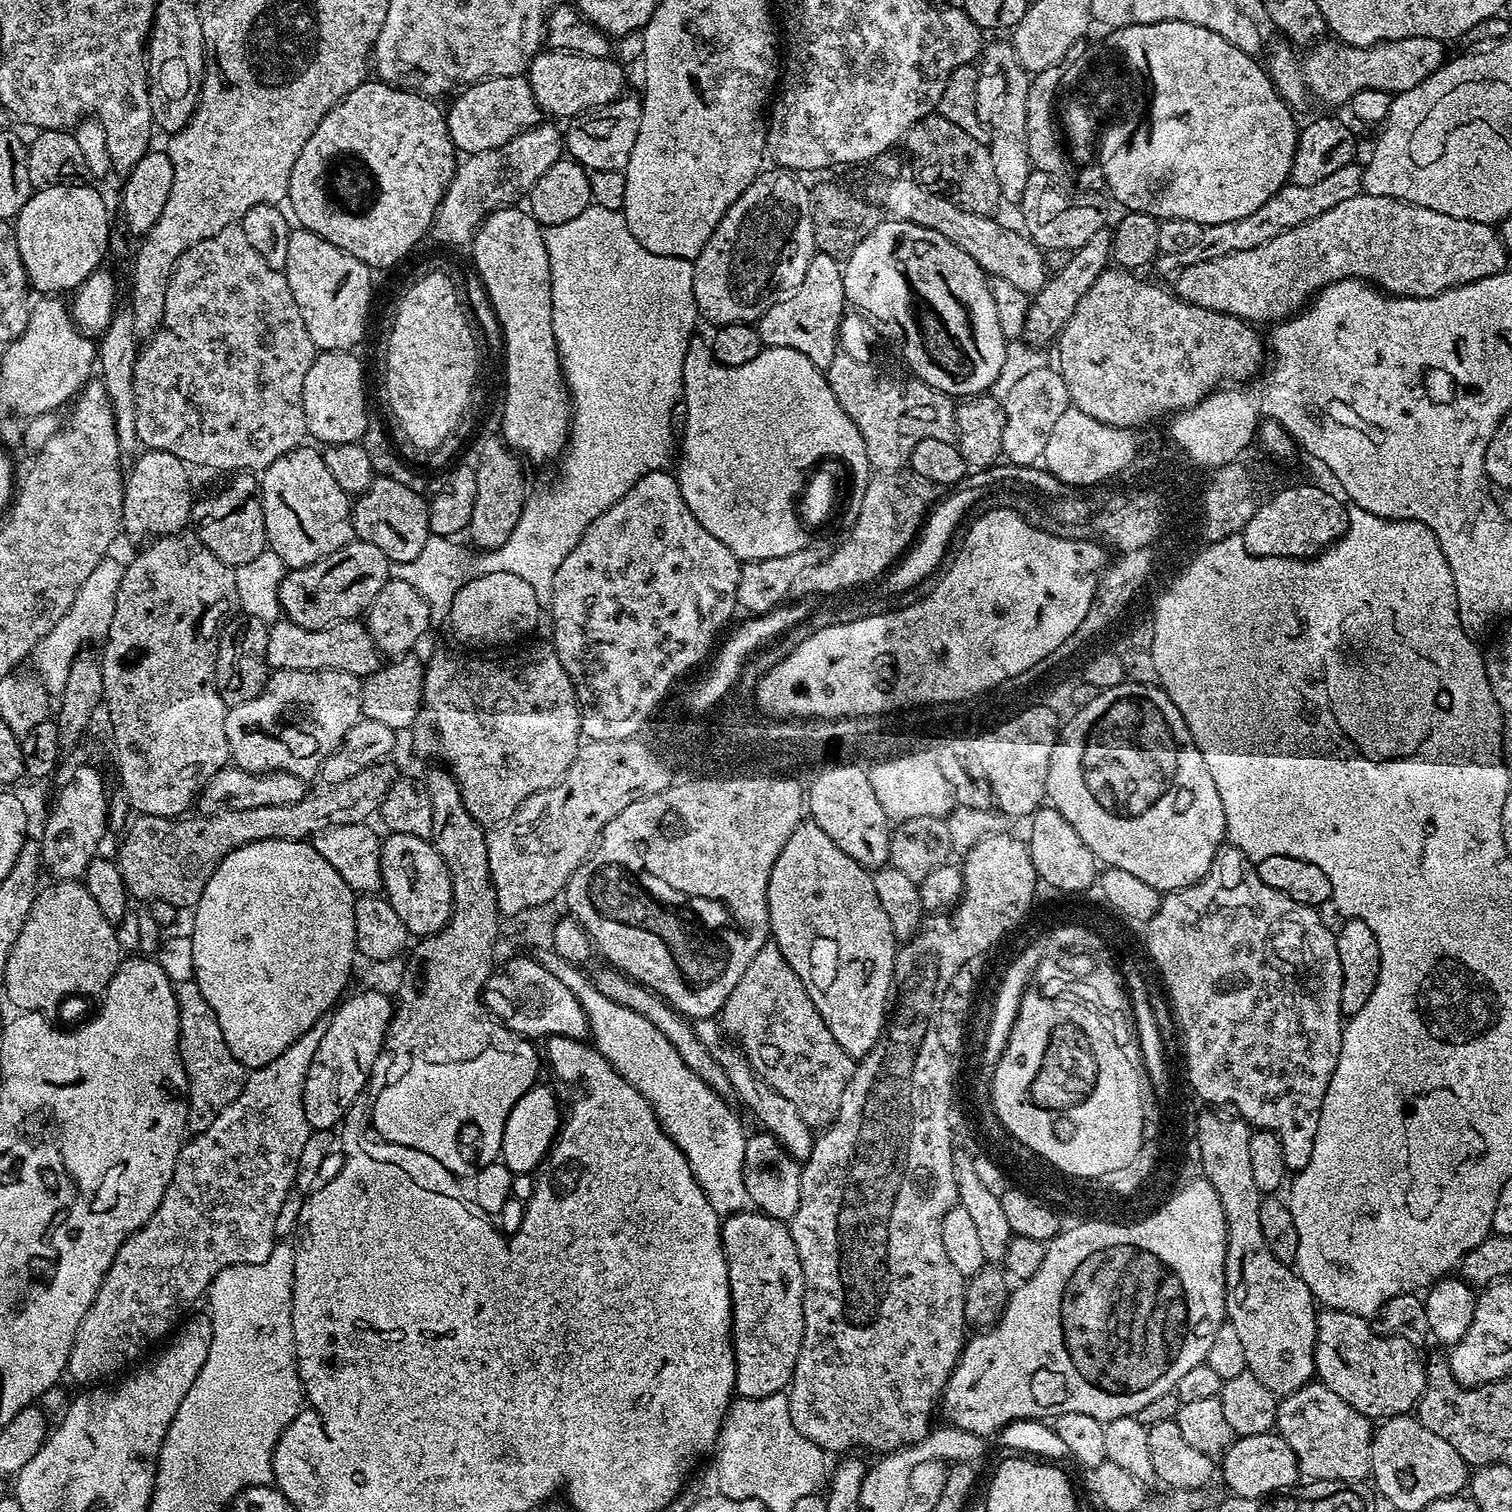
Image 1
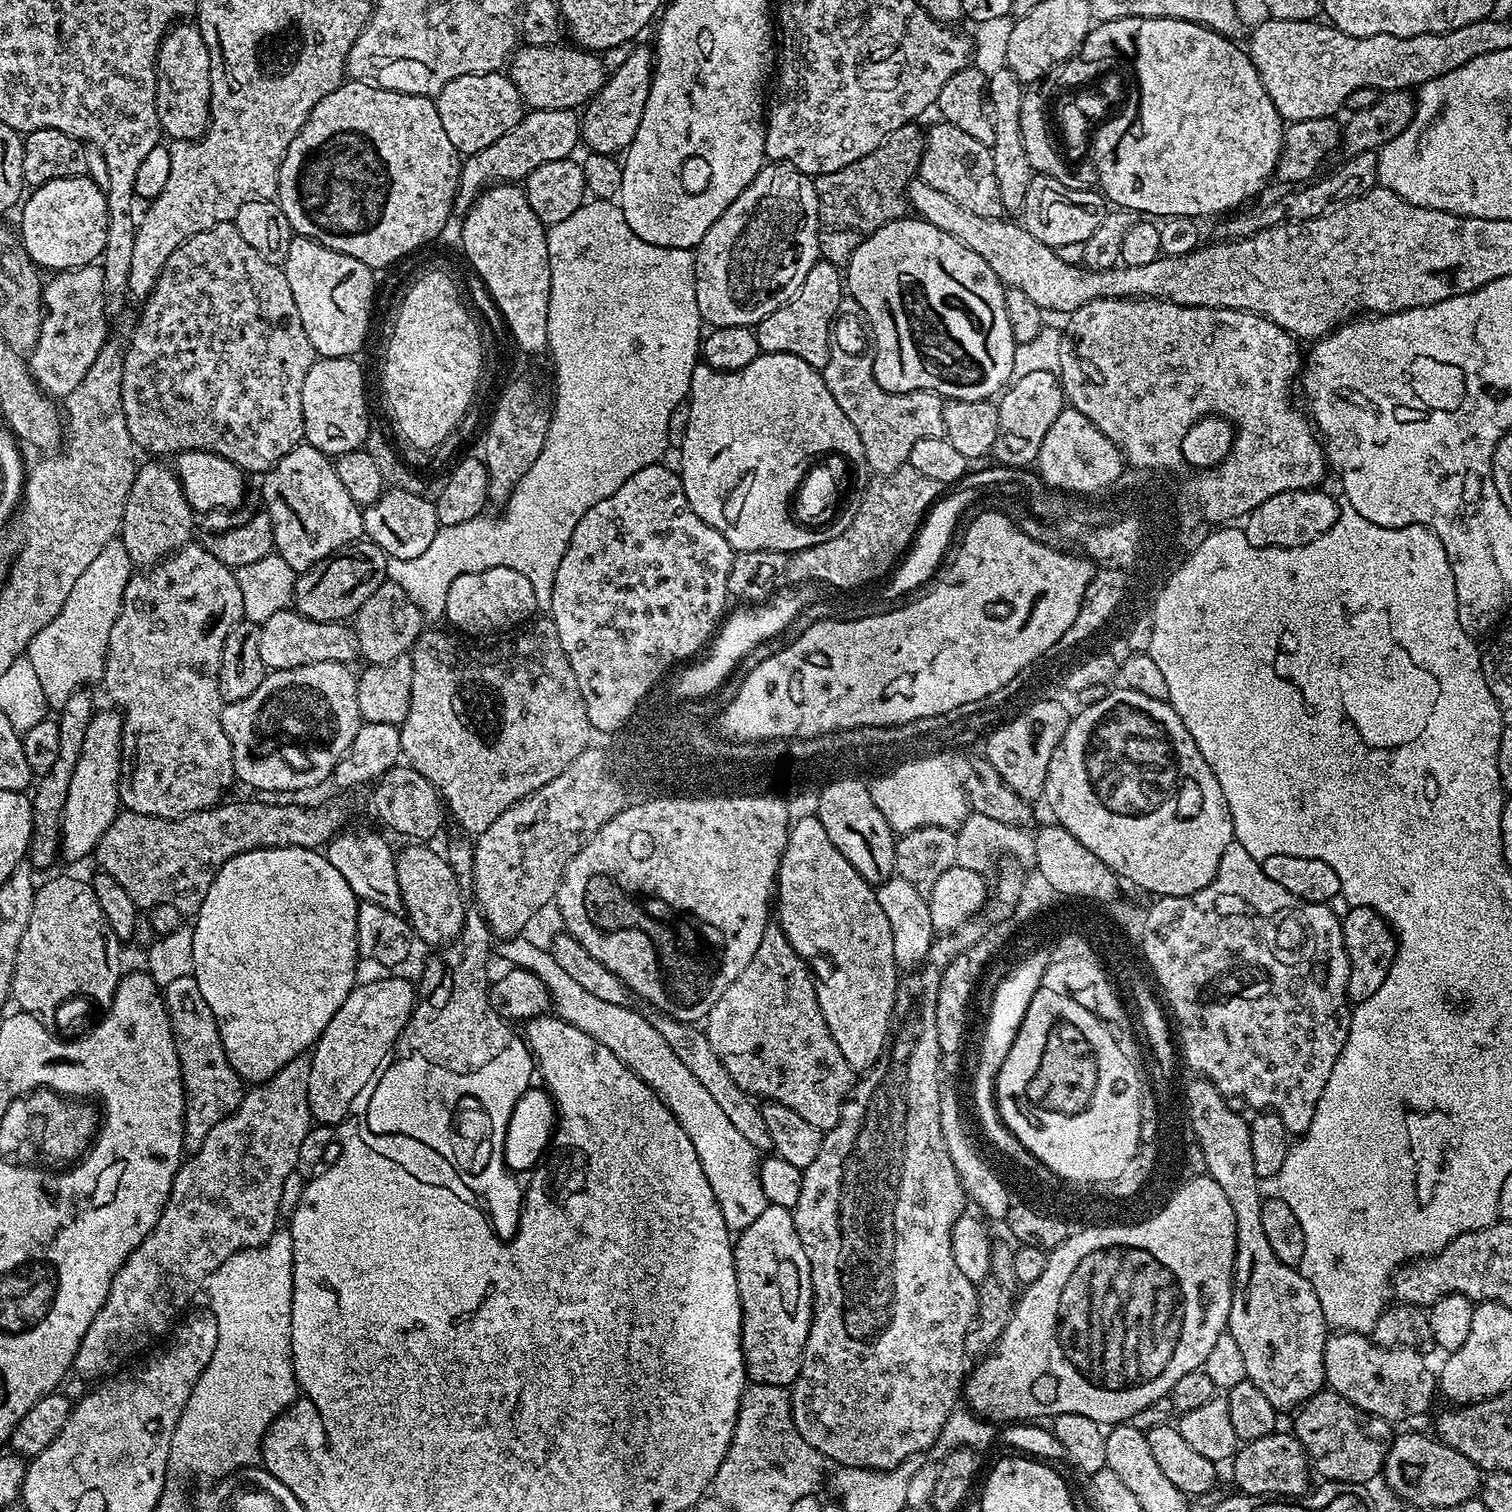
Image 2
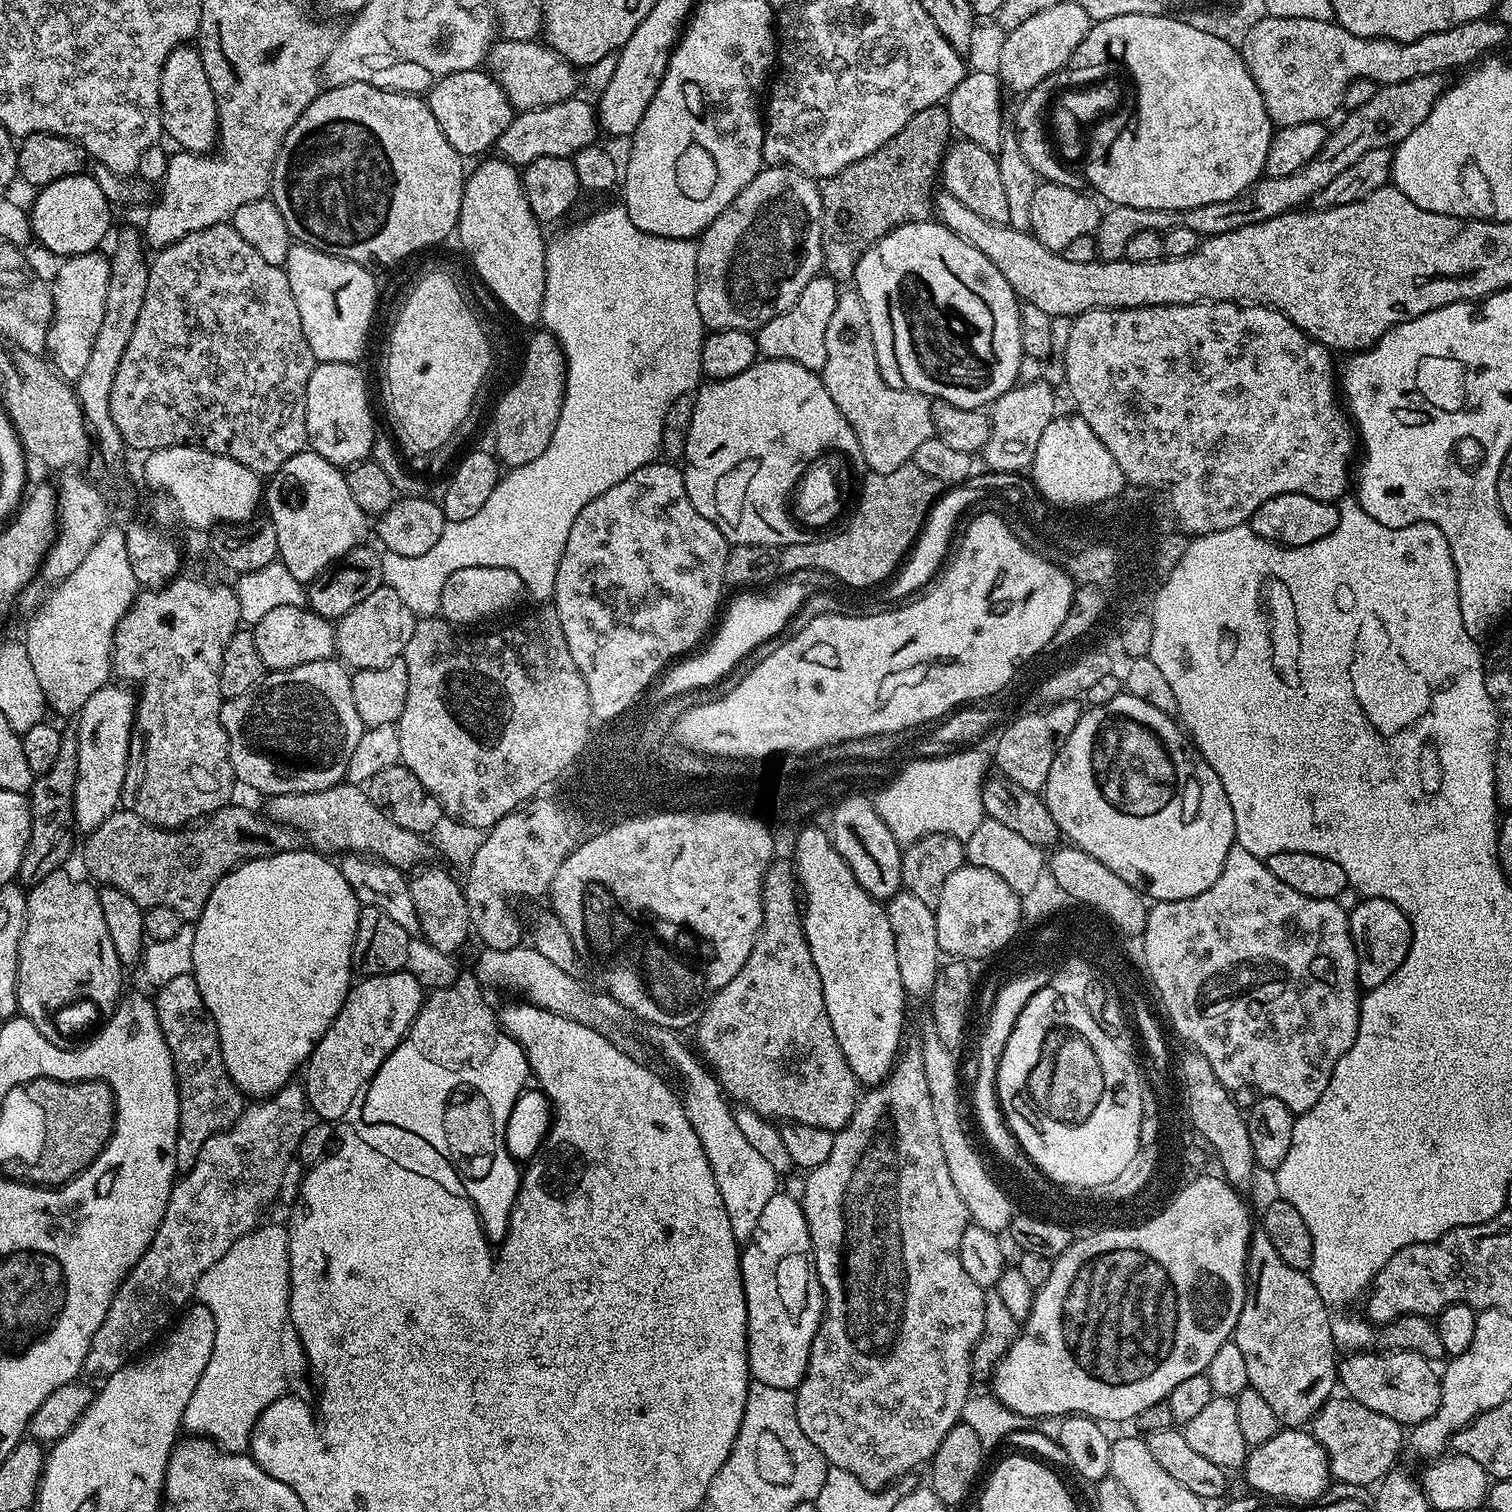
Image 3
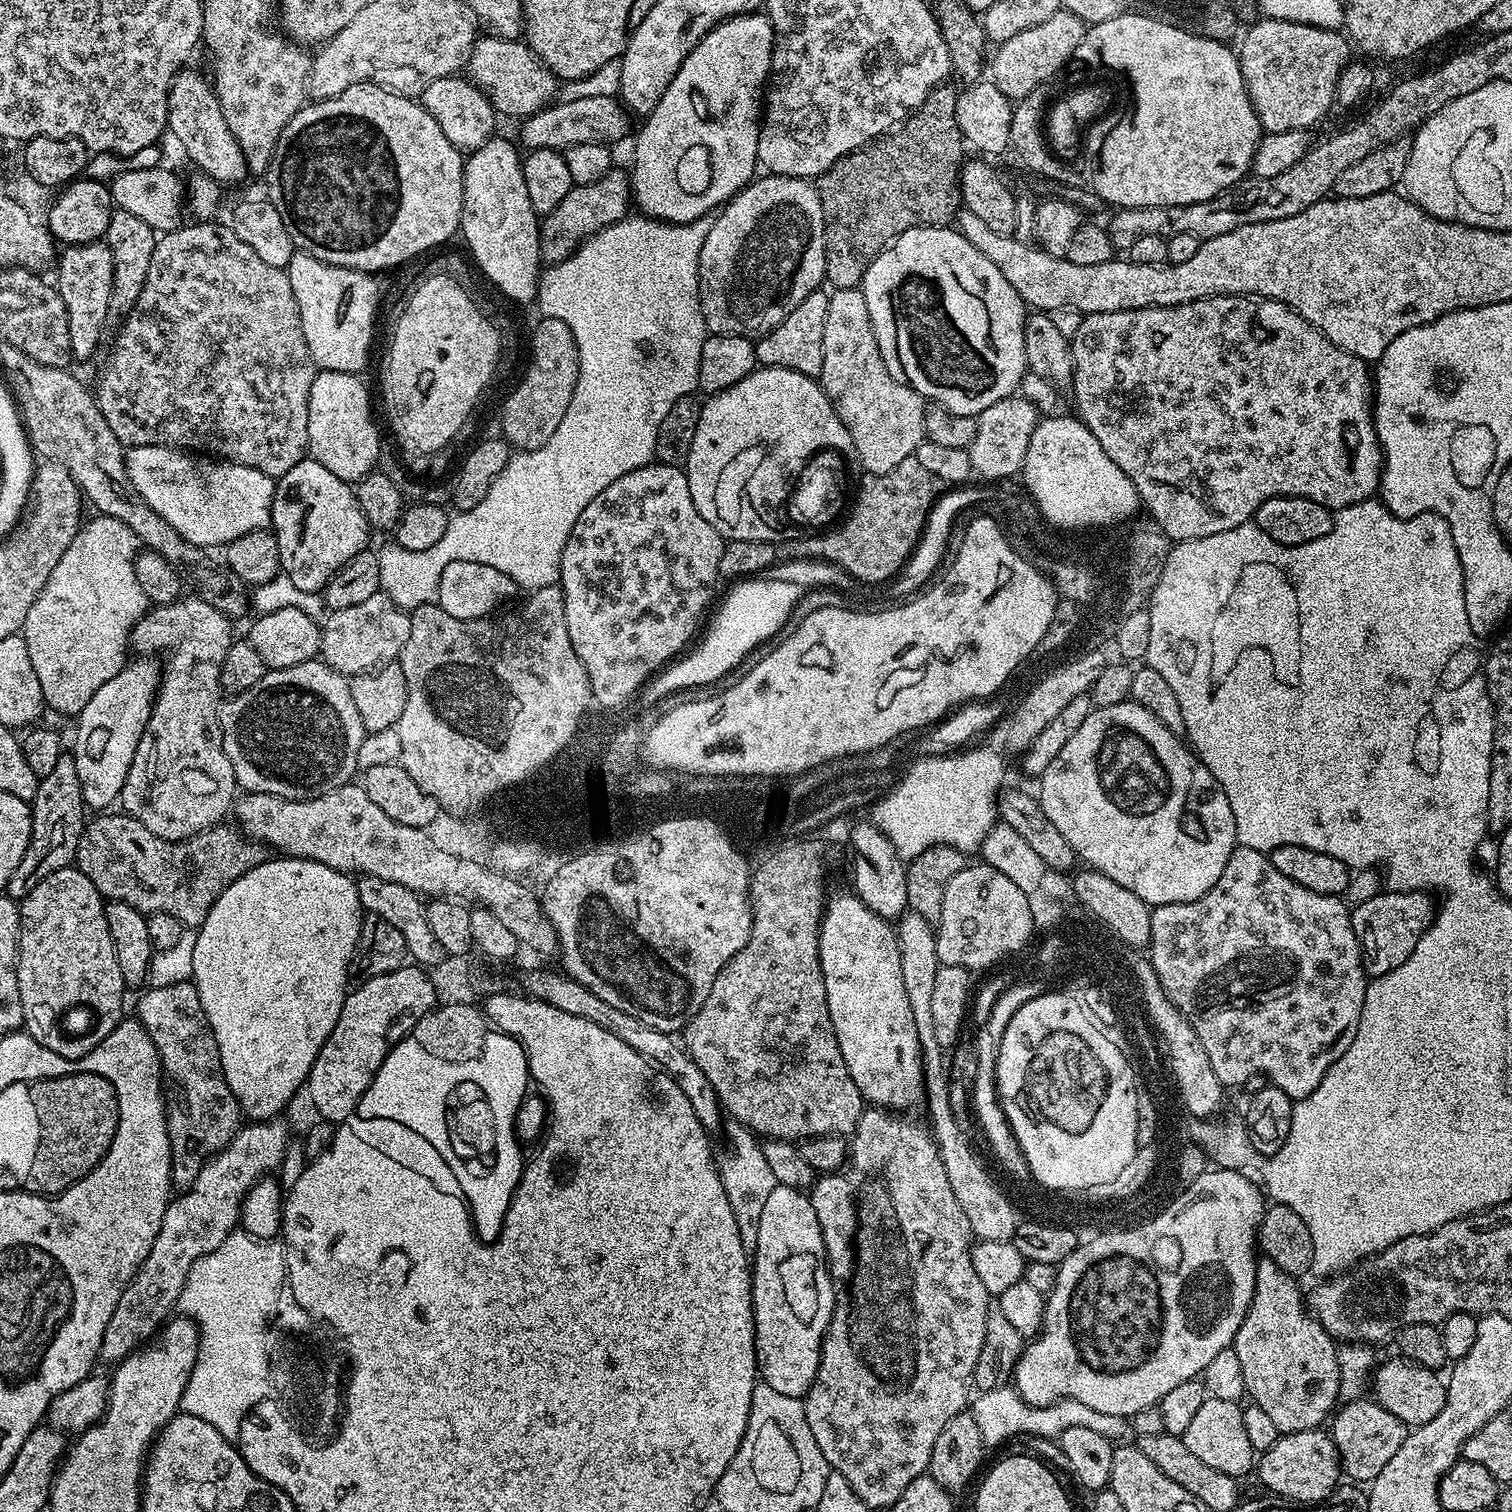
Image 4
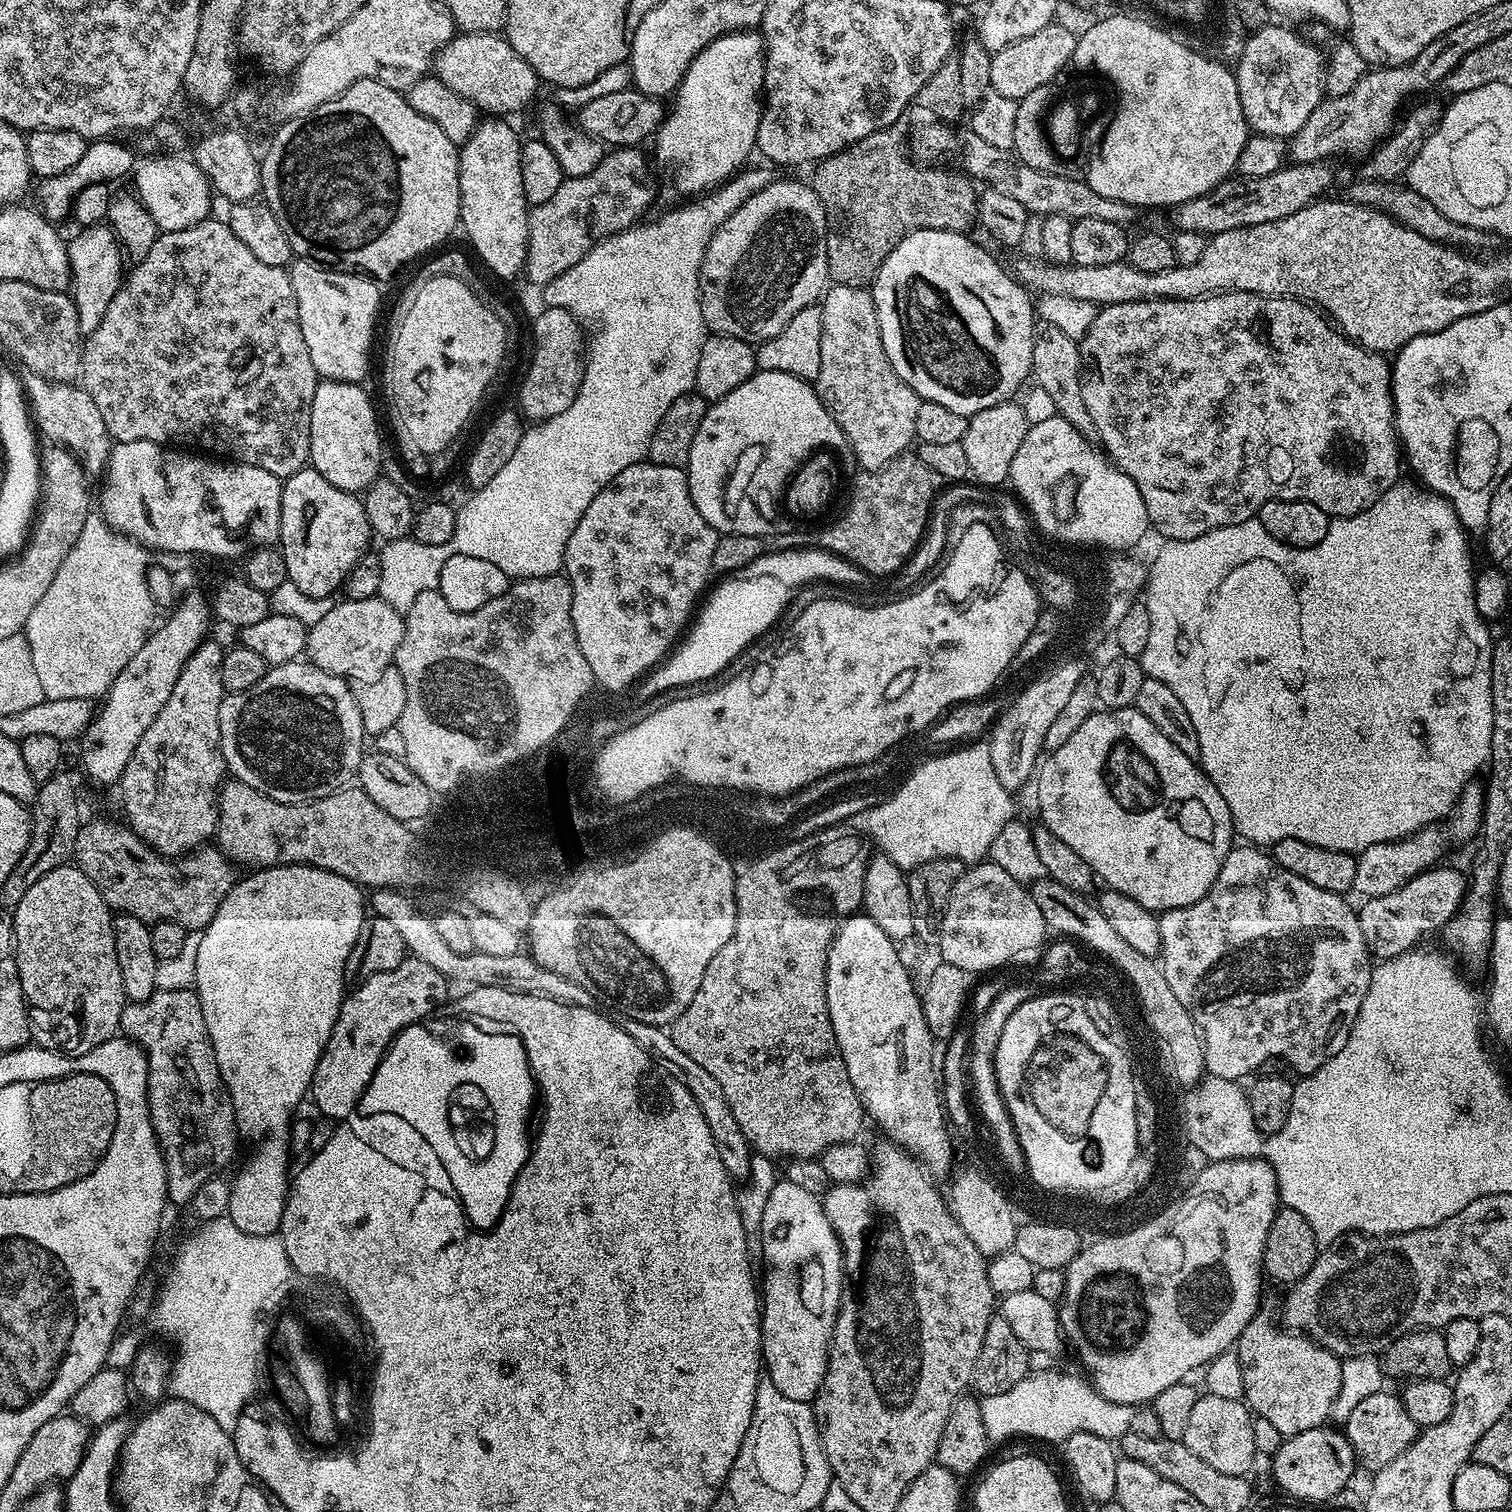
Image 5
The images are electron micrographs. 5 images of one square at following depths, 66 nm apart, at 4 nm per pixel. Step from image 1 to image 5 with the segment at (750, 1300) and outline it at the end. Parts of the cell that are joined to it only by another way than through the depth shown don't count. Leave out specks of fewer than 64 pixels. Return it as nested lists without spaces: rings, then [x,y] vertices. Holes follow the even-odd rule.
[[[786,1178],[777,1179],[770,1198],[766,1198],[762,1228],[767,1265],[763,1269],[760,1313],[762,1364],[779,1395],[811,1402],[828,1372],[828,1347],[844,1289],[840,1239],[826,1218],[821,1197],[801,1190]]]

